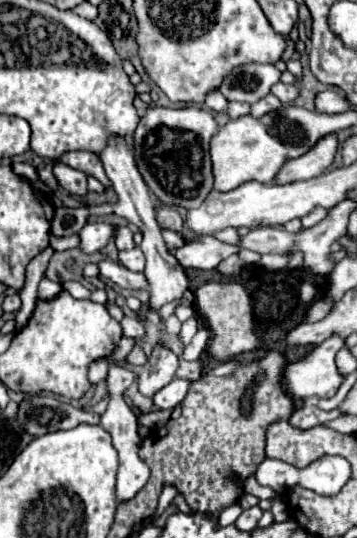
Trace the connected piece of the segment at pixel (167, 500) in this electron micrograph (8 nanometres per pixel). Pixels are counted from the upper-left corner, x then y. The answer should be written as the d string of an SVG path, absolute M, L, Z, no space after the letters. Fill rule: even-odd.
M167 486L163 489L159 501L157 510L152 517L152 520L156 519L157 517L161 516L161 514L170 506L173 502L174 498L178 494L178 491L174 486Z

